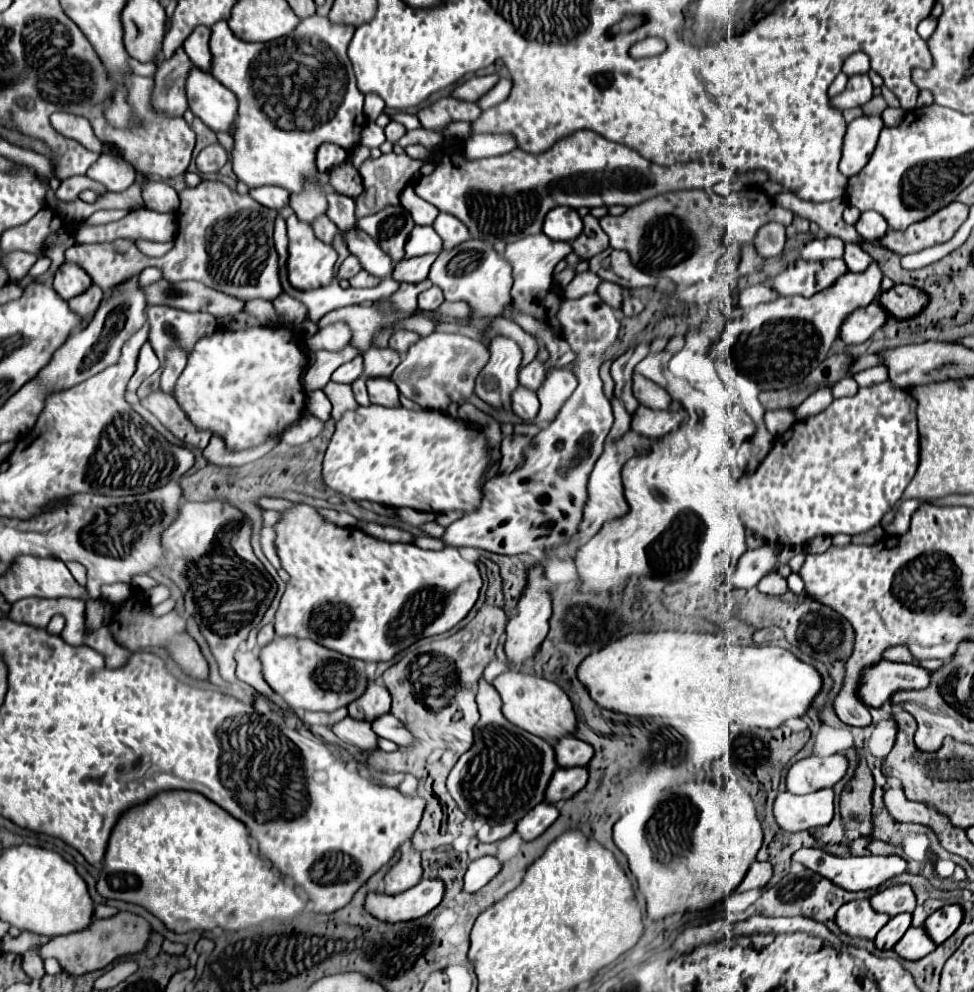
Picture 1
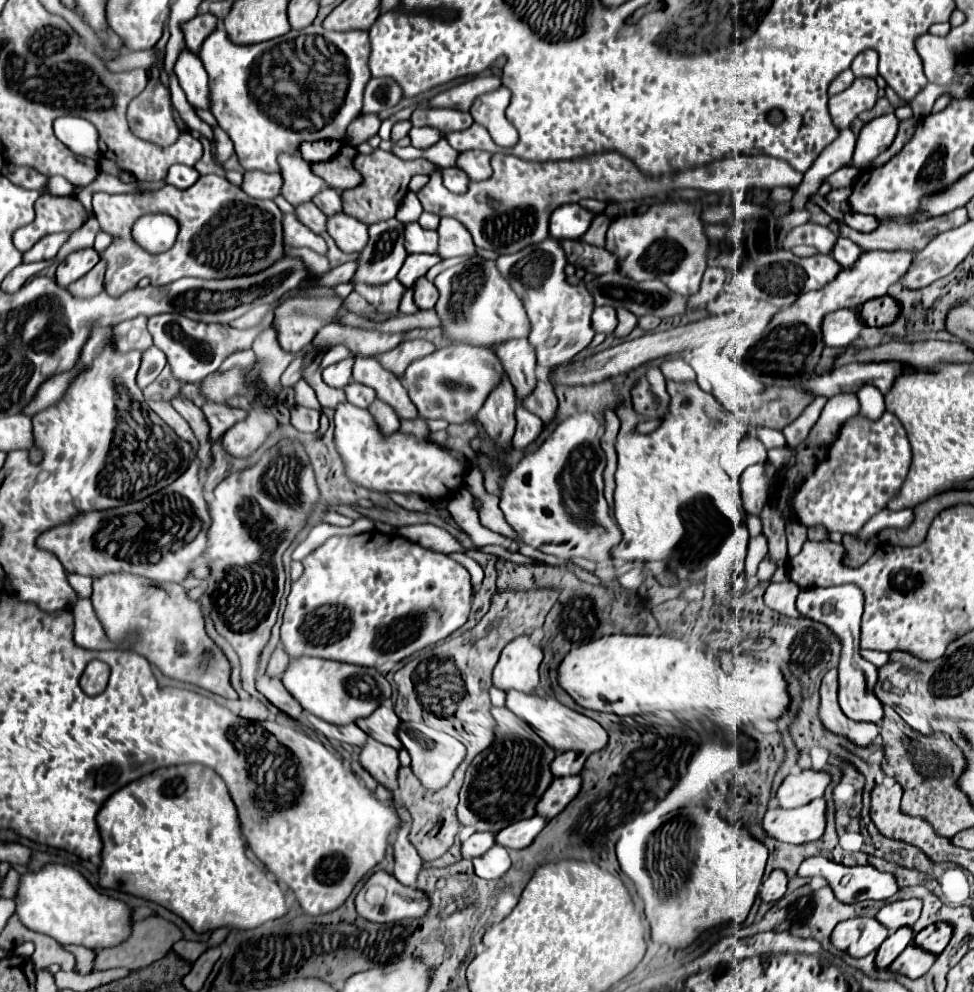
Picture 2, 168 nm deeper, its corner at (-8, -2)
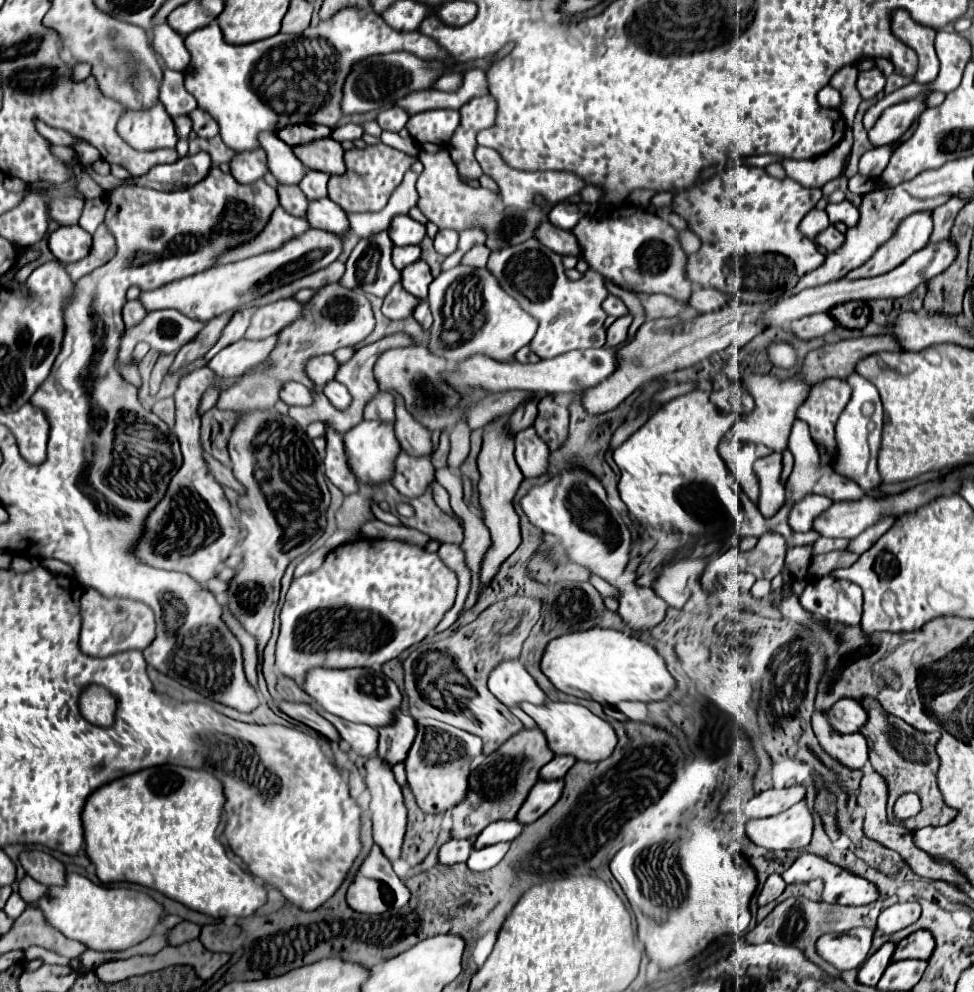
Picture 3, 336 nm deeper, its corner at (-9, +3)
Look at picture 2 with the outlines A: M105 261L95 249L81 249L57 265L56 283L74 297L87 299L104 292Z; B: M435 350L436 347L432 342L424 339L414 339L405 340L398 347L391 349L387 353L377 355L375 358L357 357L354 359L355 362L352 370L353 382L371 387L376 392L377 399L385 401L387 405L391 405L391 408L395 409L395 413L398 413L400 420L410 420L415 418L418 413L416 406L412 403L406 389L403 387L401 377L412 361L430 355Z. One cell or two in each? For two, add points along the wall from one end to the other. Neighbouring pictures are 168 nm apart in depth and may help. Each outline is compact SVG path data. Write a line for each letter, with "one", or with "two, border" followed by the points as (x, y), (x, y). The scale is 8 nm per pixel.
A: two, border (101, 260), (84, 276), (75, 280), (67, 289)
B: two, border (374, 358), (387, 369), (400, 378)

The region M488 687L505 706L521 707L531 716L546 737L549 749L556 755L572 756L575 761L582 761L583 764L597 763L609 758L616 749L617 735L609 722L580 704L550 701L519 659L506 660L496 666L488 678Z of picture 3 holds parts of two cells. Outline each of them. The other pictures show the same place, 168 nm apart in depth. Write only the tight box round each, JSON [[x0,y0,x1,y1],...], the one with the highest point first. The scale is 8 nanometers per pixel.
[[488,659,550,708],[521,701,618,763]]

